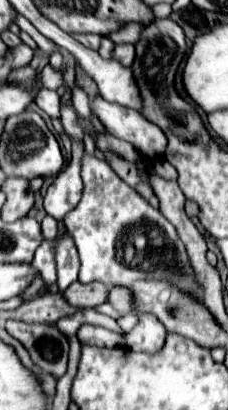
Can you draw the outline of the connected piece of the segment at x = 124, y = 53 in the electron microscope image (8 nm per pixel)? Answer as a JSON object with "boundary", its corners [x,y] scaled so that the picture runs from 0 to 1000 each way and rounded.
{"boundary":[[[504,110],[504,120],[496,120],[487,134],[539,163],[566,163],[583,154],[583,139],[592,139],[592,115],[583,110]]]}

